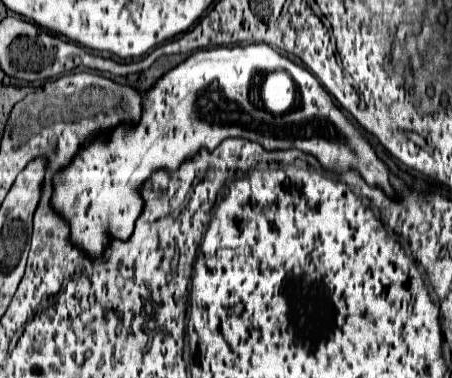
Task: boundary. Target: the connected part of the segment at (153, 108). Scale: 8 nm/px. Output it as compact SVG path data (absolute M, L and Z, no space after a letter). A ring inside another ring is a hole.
M267 44L199 50L157 80L143 98L145 110L139 124L121 124L109 140L97 138L89 142L55 178L57 194L53 194L53 208L69 220L71 240L79 248L85 248L87 256L101 256L111 236L119 240L131 236L133 224L144 207L138 193L139 184L147 180L151 172L157 168L175 170L199 148L213 150L225 138L233 136L259 142L265 150L303 150L313 154L333 172L357 168L367 184L377 184L393 196L387 166L333 104L325 88L311 76L311 72L281 56ZM275 70L285 70L299 92L297 104L293 104L285 114L267 112L261 100L261 86L267 74Z

